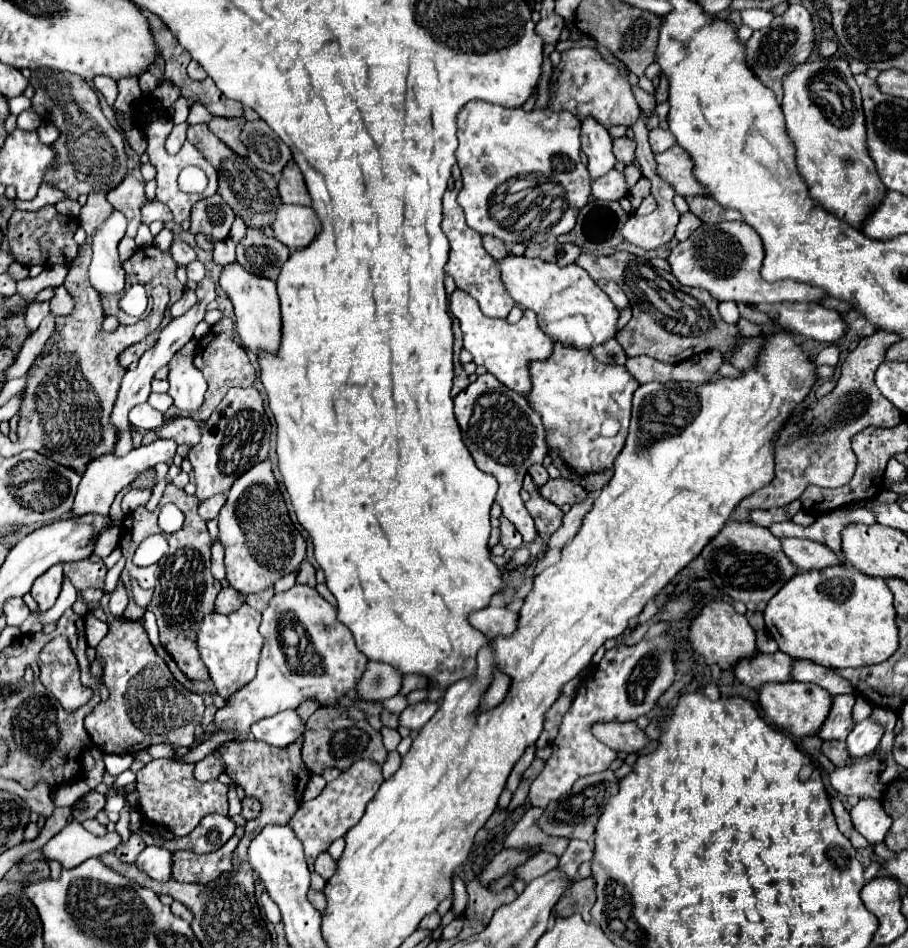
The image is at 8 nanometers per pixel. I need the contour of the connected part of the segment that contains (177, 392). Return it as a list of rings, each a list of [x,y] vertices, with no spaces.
[[[195,340],[187,342],[169,362],[169,396],[179,410],[197,410],[203,404],[207,382],[193,364]]]

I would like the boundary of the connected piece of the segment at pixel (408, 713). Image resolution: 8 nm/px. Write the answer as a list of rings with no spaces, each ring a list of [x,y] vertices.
[[[423,700],[423,702],[417,702],[417,704],[409,704],[401,712],[399,724],[409,728],[409,730],[421,730],[431,720],[431,716],[437,712],[437,708],[439,708],[437,702],[429,702],[429,700]]]

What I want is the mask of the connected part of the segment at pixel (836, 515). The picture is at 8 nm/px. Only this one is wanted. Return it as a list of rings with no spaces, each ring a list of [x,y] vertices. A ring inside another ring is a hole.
[[[859,506],[857,510],[843,510],[843,512],[831,512],[821,518],[813,526],[799,526],[791,520],[773,524],[769,530],[773,536],[789,536],[789,538],[811,538],[827,544],[831,550],[841,552],[841,532],[851,524],[873,524],[875,516],[867,506]]]

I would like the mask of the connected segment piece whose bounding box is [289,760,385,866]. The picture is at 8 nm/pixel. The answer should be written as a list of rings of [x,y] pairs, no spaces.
[[[357,760],[355,764],[351,764],[349,770],[341,772],[337,780],[329,782],[315,800],[301,802],[289,826],[293,828],[297,838],[303,842],[309,866],[313,866],[313,862],[317,860],[321,852],[327,852],[327,848],[337,838],[343,838],[349,832],[349,828],[353,828],[363,818],[365,806],[375,798],[383,780],[385,778],[381,774],[381,766],[375,760]]]

